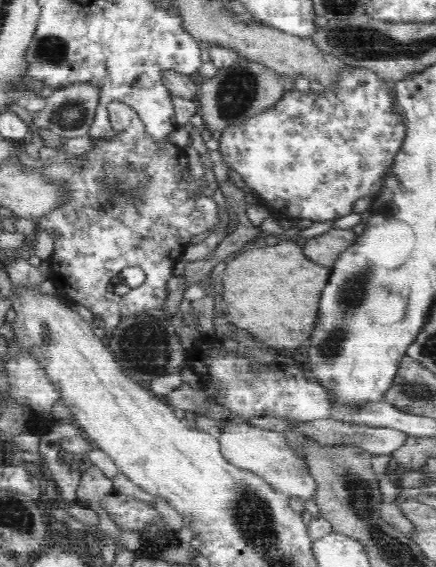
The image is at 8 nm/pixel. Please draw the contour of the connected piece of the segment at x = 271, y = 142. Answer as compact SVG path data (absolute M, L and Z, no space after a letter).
M346 65L343 70L339 70L339 86L335 88L335 92L331 92L330 88L325 88L325 92L322 94L315 94L313 91L302 93L296 88L289 90L289 92L284 91L283 98L275 106L259 112L259 115L246 122L228 127L225 131L219 132L216 137L219 139L219 150L226 166L237 174L241 174L249 190L252 189L255 195L257 194L257 197L261 197L258 202L259 205L265 204L268 206L268 210L275 207L283 207L283 212L287 208L286 216L289 218L299 218L302 220L302 223L305 223L308 219L313 222L336 220L341 216L351 214L357 200L368 197L375 198L385 182L382 179L387 176L387 172L392 167L396 155L400 152L406 138L406 130L404 117L395 112L388 83L379 79L373 70Z

